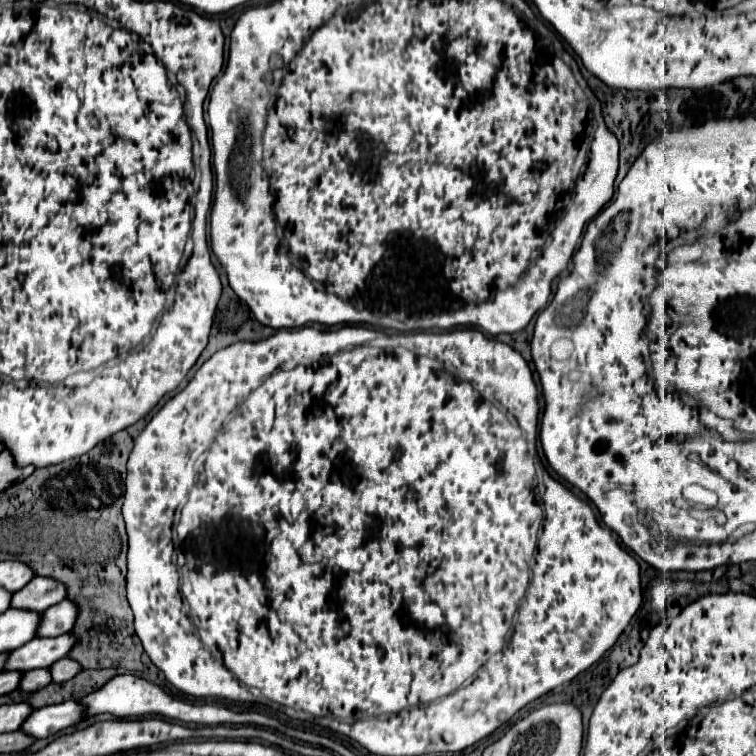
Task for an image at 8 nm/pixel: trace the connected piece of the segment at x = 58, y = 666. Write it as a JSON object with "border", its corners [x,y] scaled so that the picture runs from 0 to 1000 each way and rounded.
{"border":[[[81,870],[81,873],[75,873],[73,878],[65,881],[65,889],[67,889],[67,894],[70,894],[70,902],[89,902],[89,899],[94,899],[104,886],[107,886],[107,881],[99,878],[99,876],[91,873],[91,870]]]}

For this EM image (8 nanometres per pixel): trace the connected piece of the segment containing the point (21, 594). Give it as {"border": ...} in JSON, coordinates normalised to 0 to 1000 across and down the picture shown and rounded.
{"border":[[[46,762],[36,775],[22,780],[15,791],[15,804],[41,807],[57,812],[65,802],[86,791],[86,775],[57,762]]]}

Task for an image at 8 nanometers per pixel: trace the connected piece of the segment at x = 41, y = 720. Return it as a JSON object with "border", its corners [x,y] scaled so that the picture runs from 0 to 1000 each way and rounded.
{"border":[[[81,929],[70,934],[57,934],[38,944],[38,950],[28,958],[28,968],[44,974],[44,976],[62,976],[67,971],[75,971],[78,966],[104,955],[110,950],[110,937],[104,937],[102,929]]]}

